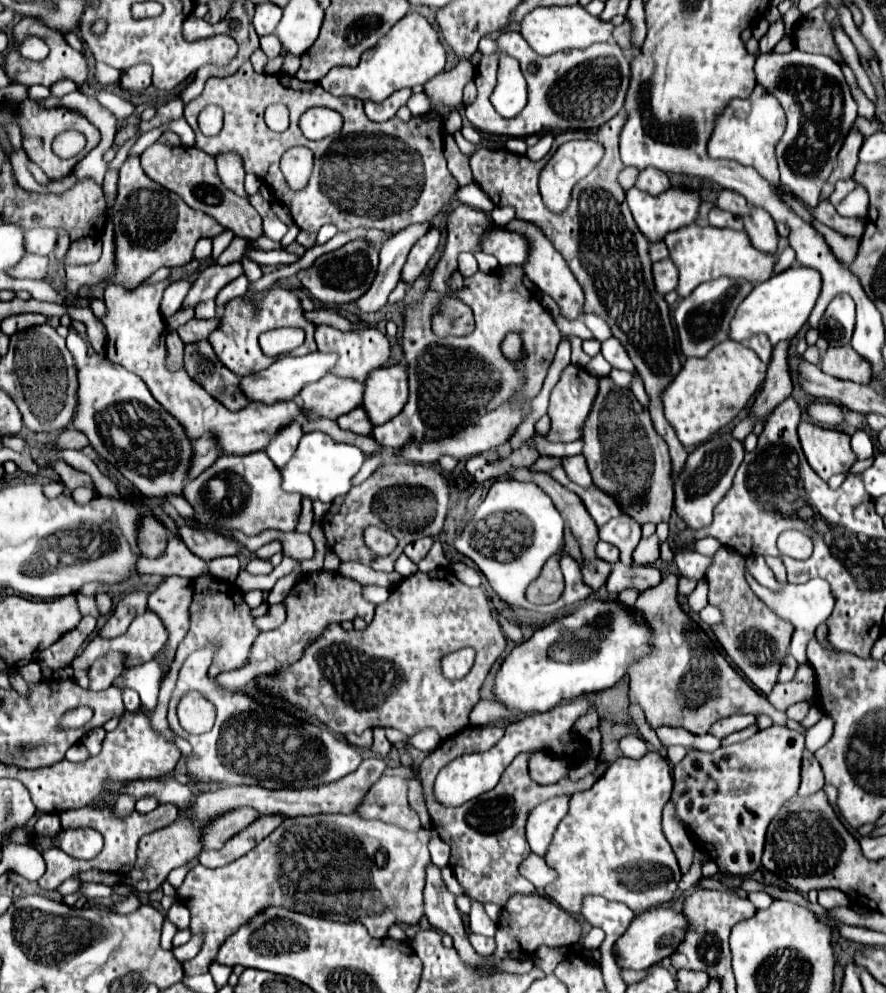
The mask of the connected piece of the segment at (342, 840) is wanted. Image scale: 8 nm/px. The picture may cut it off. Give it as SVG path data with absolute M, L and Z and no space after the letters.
M316 814L286 818L270 836L266 836L246 856L222 868L194 866L178 888L180 902L190 910L190 930L204 932L204 944L196 958L184 962L184 976L206 974L224 940L246 924L254 914L270 906L284 906L298 912L308 912L336 922L362 922L372 938L384 938L392 922L416 922L424 916L422 890L426 868L430 864L428 842L432 834L424 828L406 832L382 820L364 820L356 814Z

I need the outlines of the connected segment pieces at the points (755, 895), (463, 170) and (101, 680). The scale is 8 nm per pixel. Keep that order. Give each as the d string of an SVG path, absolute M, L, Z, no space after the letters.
M750 892L748 898L752 900L752 904L754 904L758 910L760 910L760 908L768 908L768 906L774 902L774 898L772 898L768 892Z
M448 134L448 136L444 138L444 154L446 154L446 160L448 160L448 168L450 168L452 174L456 176L458 184L460 184L460 186L470 184L474 178L472 178L472 172L470 172L468 158L458 150L452 134Z
M110 652L110 654L102 656L100 660L96 660L94 666L88 672L90 690L104 690L104 688L108 688L114 682L116 674L120 676L122 664L124 664L124 658L122 658L122 654L118 656L118 652Z

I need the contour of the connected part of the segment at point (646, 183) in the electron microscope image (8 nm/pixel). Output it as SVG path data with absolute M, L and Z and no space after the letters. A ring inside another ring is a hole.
M644 168L638 176L636 188L640 188L642 192L648 192L648 194L662 194L670 188L670 180L658 168Z

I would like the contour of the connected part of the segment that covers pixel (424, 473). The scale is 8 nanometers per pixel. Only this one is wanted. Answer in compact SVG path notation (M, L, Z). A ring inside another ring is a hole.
M404 462L404 464L384 464L384 466L380 466L368 480L354 486L346 496L338 496L338 500L332 502L330 512L322 520L322 530L326 534L328 548L332 552L336 552L342 562L354 560L354 562L362 562L362 564L366 564L366 566L370 566L374 570L392 572L394 562L402 554L406 544L410 544L412 540L424 538L424 536L436 536L442 530L446 512L448 512L448 502L450 502L450 486L452 486L450 478L446 478L438 468L434 468L430 464ZM368 526L378 526L382 530L388 530L398 540L396 550L392 554L388 554L388 556L378 556L370 548L366 548L366 544L362 540L362 532Z

